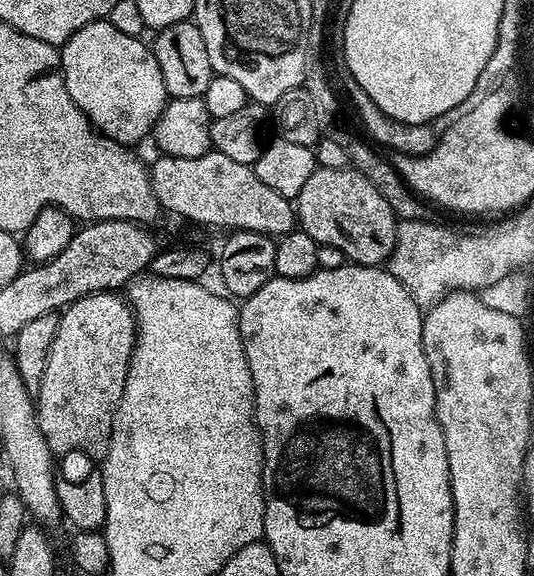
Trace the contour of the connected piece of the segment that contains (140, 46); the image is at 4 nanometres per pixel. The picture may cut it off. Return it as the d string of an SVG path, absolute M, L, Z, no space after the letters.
M108 19L88 23L88 27L80 27L76 35L72 35L60 46L62 59L62 74L64 83L68 87L68 95L72 103L80 112L90 120L91 125L121 145L137 146L137 141L142 141L154 132L154 125L164 111L168 94L164 87L164 75L160 75L160 67L156 63L154 54L145 40L124 35L124 31L116 31Z

